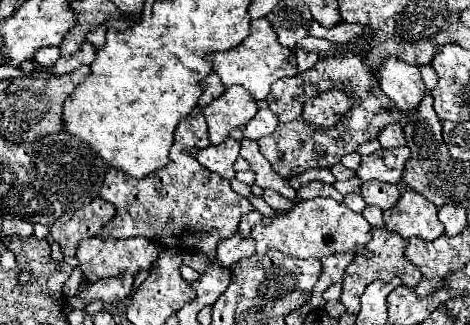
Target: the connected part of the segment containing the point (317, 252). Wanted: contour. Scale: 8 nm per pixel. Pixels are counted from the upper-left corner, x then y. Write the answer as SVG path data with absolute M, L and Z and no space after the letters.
M315 197L309 201L299 201L291 211L277 215L269 225L255 225L251 237L257 245L257 255L265 255L269 249L277 249L295 259L323 259L333 253L361 253L369 255L367 243L371 239L371 225L361 213L351 211L345 203L337 203L331 197Z

